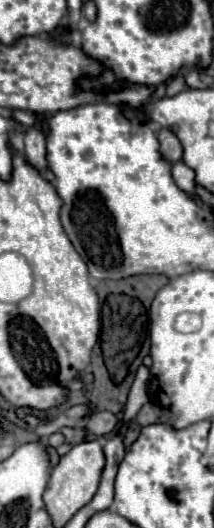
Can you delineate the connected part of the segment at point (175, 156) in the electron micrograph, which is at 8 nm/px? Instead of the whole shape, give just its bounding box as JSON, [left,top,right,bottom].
[158,129,182,161]

